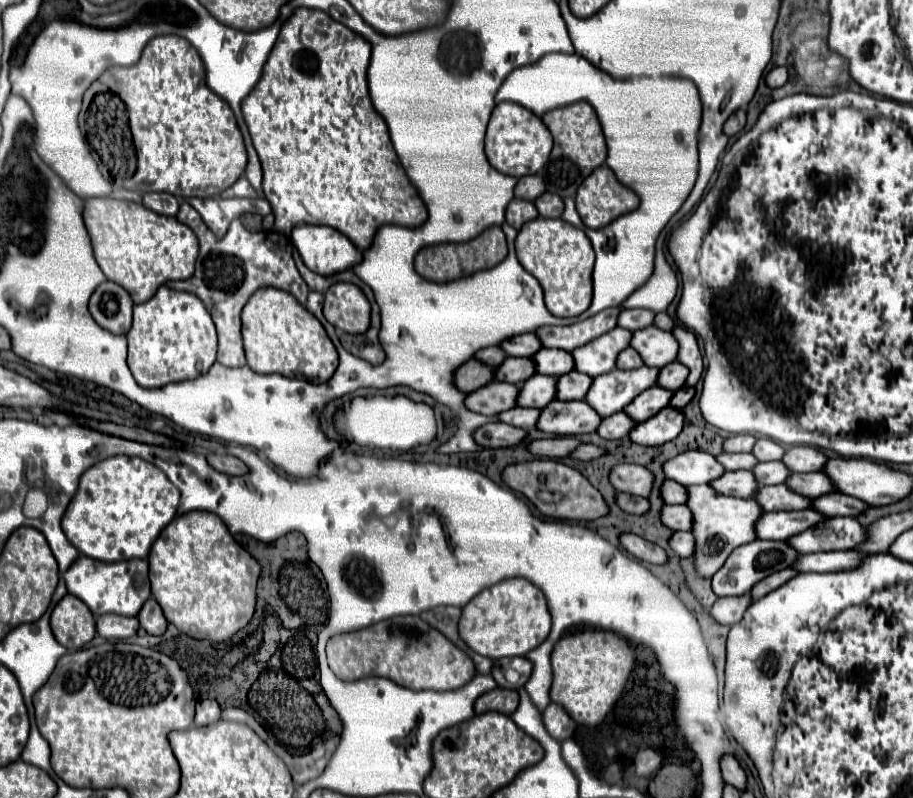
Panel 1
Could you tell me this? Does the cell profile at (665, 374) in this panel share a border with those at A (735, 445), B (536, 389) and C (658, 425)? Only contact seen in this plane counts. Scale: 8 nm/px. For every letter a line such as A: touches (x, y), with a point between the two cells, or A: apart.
A: apart
B: apart
C: apart

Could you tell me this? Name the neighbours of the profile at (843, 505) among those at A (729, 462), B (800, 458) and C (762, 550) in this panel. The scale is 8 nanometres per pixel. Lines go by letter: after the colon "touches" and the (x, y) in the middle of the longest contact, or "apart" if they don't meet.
A: apart
B: apart
C: apart

